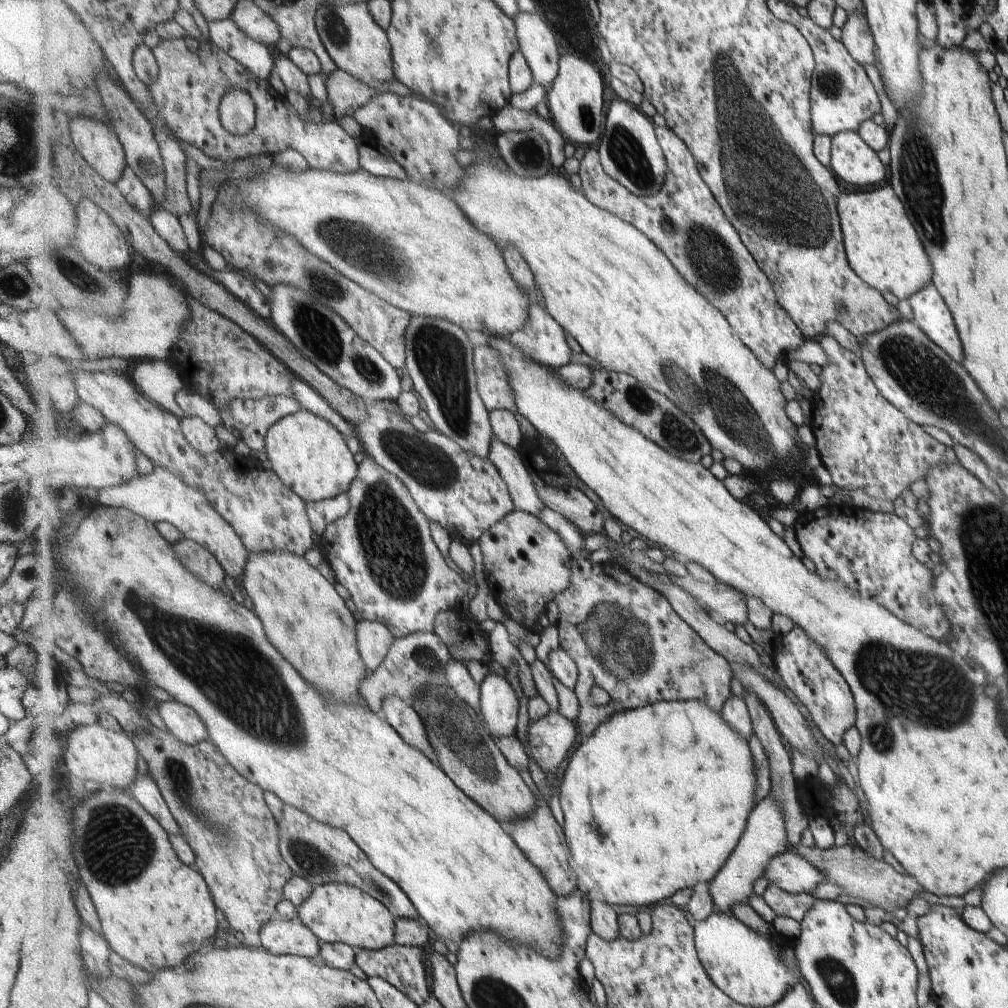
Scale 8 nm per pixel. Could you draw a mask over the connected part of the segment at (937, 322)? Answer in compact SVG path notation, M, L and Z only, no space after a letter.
M932 284L927 285L918 293L907 298L913 314L913 322L931 339L938 347L955 362L961 363L961 344L957 332L951 322L951 314L943 304L938 290Z

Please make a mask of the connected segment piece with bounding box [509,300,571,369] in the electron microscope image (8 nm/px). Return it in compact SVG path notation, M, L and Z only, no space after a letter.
M532 300L526 325L510 334L512 343L532 361L558 369L571 362L571 348L564 328Z

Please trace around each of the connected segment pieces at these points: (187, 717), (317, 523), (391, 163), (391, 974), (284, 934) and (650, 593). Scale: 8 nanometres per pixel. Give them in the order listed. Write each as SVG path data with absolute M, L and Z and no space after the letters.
M173 700L155 704L153 710L163 724L167 725L168 729L183 742L196 745L210 740L207 725L193 707Z
M341 493L330 501L319 501L307 503L309 518L312 522L314 532L323 536L332 522L345 516L351 510L349 493Z
M360 136L355 139L361 170L367 171L376 177L410 180L408 172L394 159L394 156L391 156L391 151L387 150L387 147L378 142L373 144L373 148L367 148Z
M391 945L379 950L361 949L356 954L356 964L368 977L378 976L386 978L393 986L402 990L413 1002L419 1006L430 999L429 980L427 980L427 968L425 968L425 956L423 951L427 949L418 946Z
M300 916L294 919L275 918L263 926L259 935L262 948L274 955L319 957L321 942Z
M592 558L572 561L571 584L555 598L560 618L560 646L577 663L578 685L574 690L580 702L580 713L575 724L581 734L590 737L598 726L615 713L647 706L659 701L705 701L720 713L733 696L733 667L715 652L673 608L665 595L645 584L629 570L613 561L596 563Z

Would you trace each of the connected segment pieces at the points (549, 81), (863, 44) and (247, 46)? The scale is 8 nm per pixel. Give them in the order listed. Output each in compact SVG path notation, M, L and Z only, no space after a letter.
M519 11L513 19L520 51L528 60L534 84L548 92L560 71L562 55L559 54L557 38L533 11Z
M851 13L841 29L841 39L851 56L861 64L876 64L876 40L866 14Z
M231 18L210 23L207 21L207 26L211 40L218 47L227 51L227 54L254 72L260 79L269 78L273 68L271 55L276 53L275 50L252 39Z

